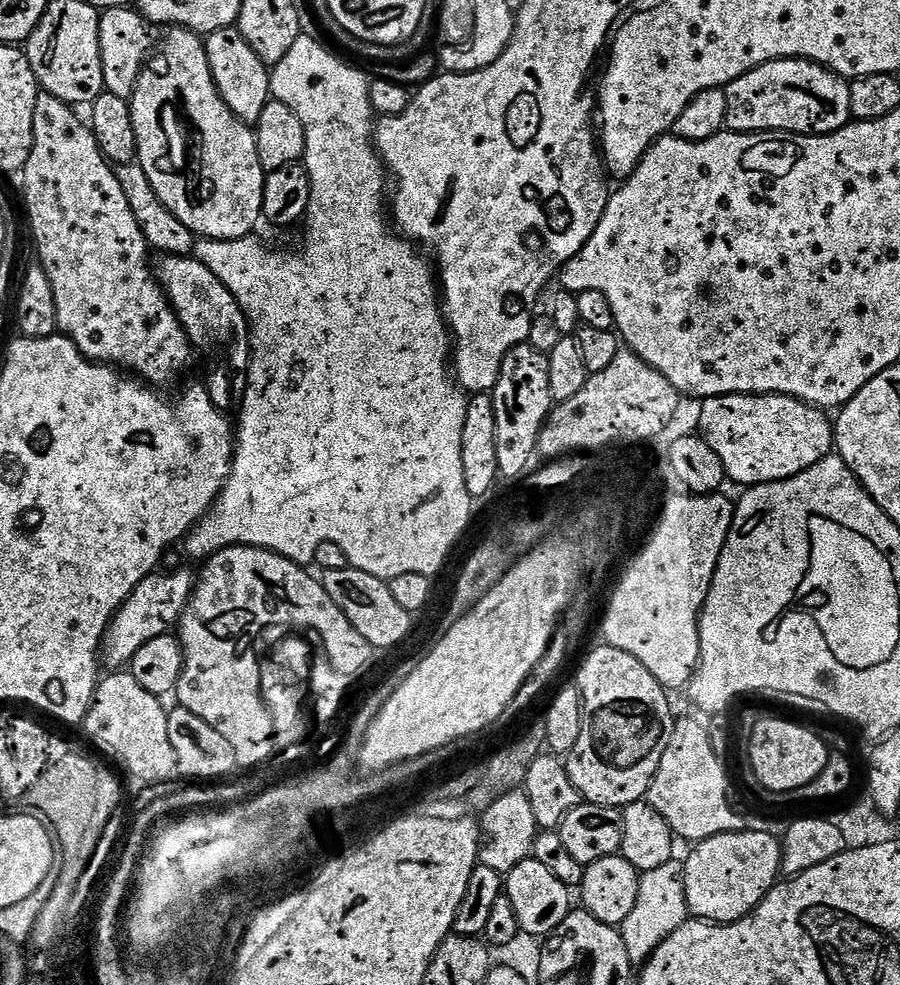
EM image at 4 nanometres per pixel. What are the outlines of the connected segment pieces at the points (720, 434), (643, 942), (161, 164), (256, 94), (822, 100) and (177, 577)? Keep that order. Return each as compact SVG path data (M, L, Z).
M709 396L701 404L699 435L718 454L731 483L751 486L788 480L833 451L834 424L829 413L793 396Z
M679 859L667 860L658 870L643 873L638 886L638 902L619 925L620 937L626 942L626 954L634 966L642 966L656 953L658 946L690 918L684 885L684 865Z
M174 100L172 104L148 104L148 116L132 116L134 134L136 135L136 155L142 170L146 170L146 178L150 178L150 186L158 194L158 198L176 215L185 226L197 237L210 240L240 240L251 236L257 230L256 223L262 220L262 194L264 193L264 177L266 175L262 162L258 158L256 140L204 140L198 124L192 120L184 100Z
M237 27L211 32L205 39L207 60L219 96L244 124L254 126L271 99L271 73Z
M771 60L742 74L742 78L734 78L724 93L729 132L796 132L800 136L825 136L828 132L845 128L852 120L849 81L814 60Z
M181 566L175 570L165 571L165 576L153 574L138 582L138 586L126 598L126 602L116 612L116 616L108 623L102 645L102 660L109 669L120 670L128 666L134 654L164 633L171 633L174 625L183 616L188 601L196 587L197 577L192 576Z

